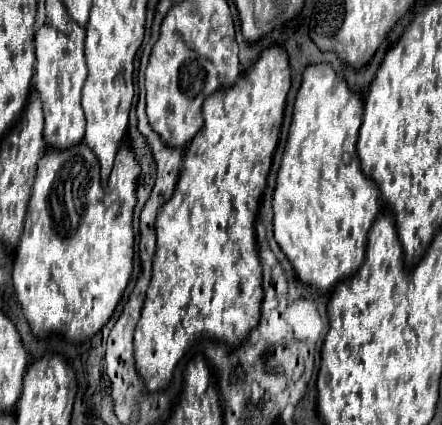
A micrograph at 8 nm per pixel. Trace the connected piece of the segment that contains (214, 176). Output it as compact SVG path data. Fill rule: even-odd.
M274 44L258 56L258 60L238 78L234 86L216 90L202 106L204 126L186 148L184 168L172 200L166 202L158 214L158 242L152 266L152 282L134 334L136 366L150 392L162 390L170 384L176 362L196 338L206 336L222 340L234 348L258 324L262 302L262 266L256 252L254 218L258 214L260 196L266 188L272 154L278 144L288 90L288 54L282 46Z

